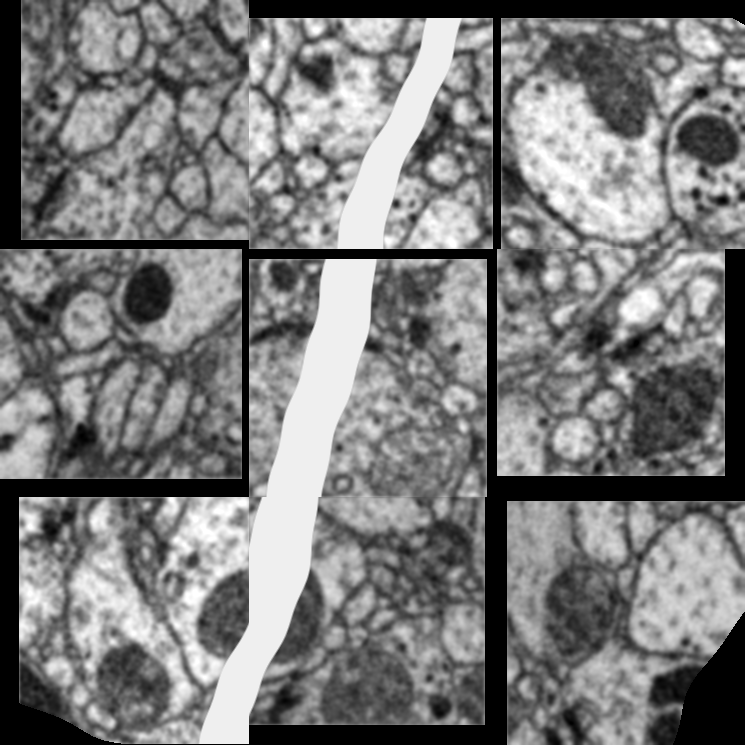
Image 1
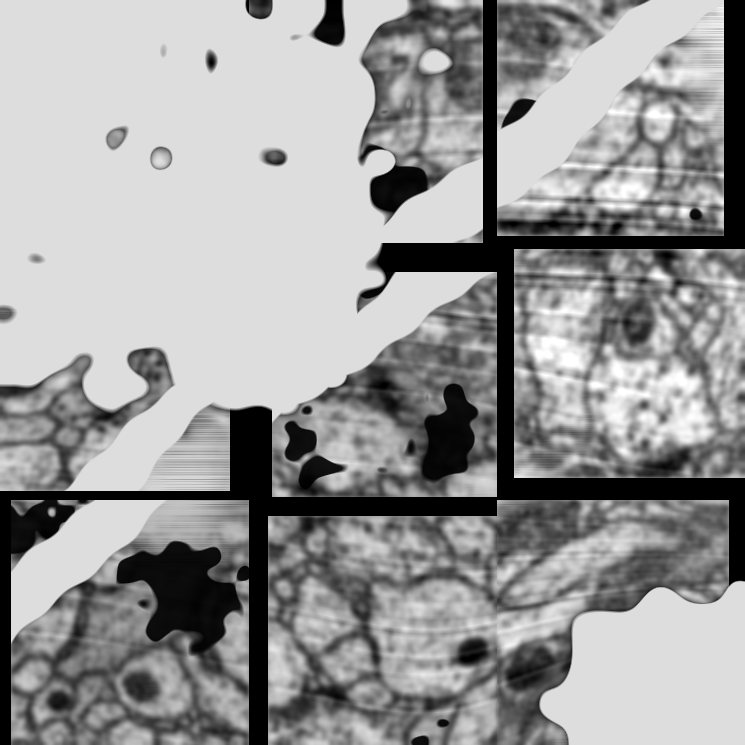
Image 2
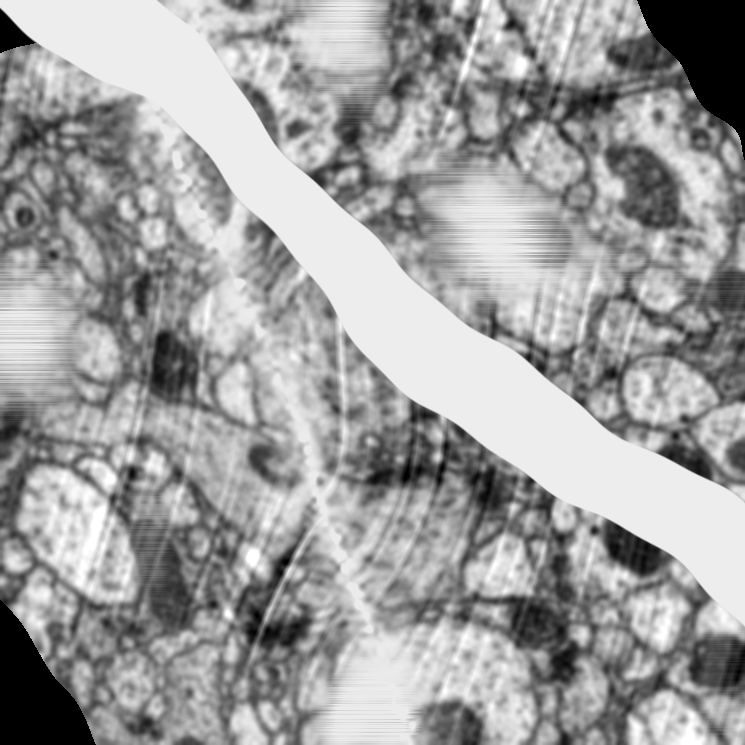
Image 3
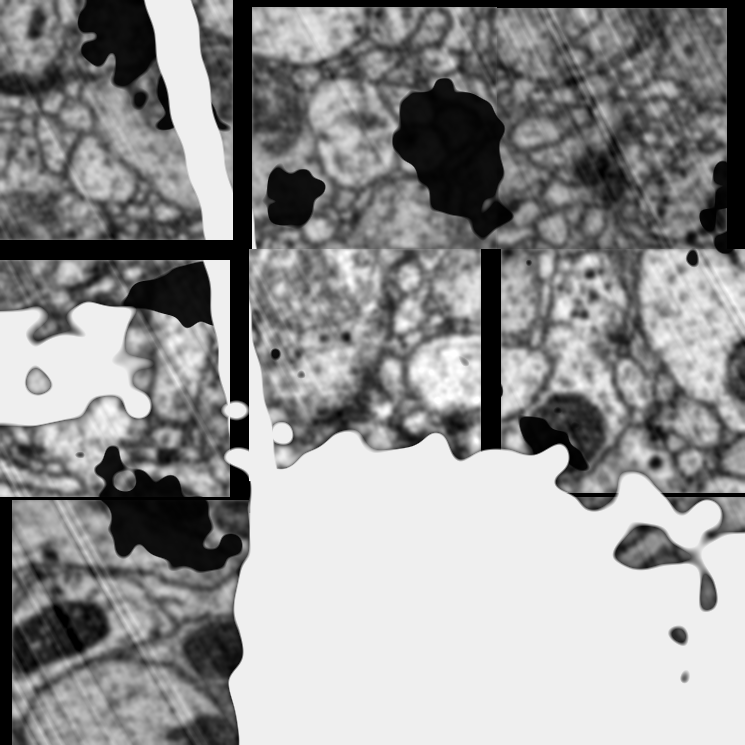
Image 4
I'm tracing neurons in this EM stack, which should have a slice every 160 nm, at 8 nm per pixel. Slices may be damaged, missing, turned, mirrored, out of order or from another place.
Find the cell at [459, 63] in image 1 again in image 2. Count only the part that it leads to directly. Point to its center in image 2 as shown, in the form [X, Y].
[75, 403]

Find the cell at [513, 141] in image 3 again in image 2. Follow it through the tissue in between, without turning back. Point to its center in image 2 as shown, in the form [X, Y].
[478, 720]

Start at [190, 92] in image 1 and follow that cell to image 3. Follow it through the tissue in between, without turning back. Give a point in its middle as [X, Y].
[691, 317]

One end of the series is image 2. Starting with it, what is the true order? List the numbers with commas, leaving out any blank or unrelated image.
2, 4, 1, 3

